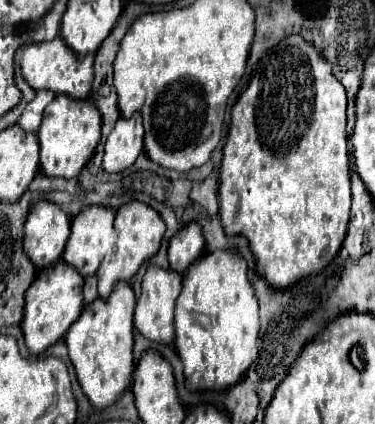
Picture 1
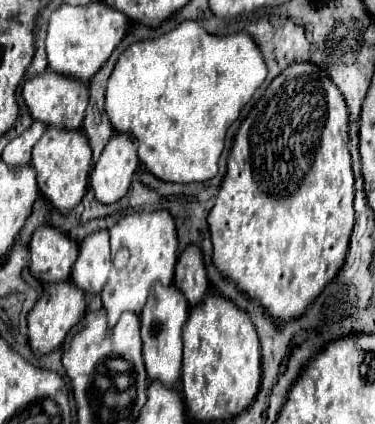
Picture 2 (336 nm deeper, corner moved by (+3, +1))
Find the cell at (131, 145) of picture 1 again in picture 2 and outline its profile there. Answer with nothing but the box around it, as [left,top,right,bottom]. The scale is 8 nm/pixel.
[89,132,137,204]

